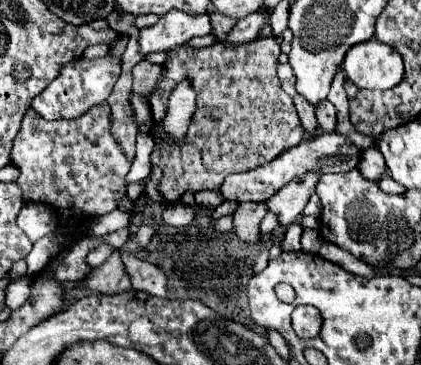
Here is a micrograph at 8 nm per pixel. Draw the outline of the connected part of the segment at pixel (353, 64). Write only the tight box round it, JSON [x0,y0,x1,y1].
[343,38,405,90]

